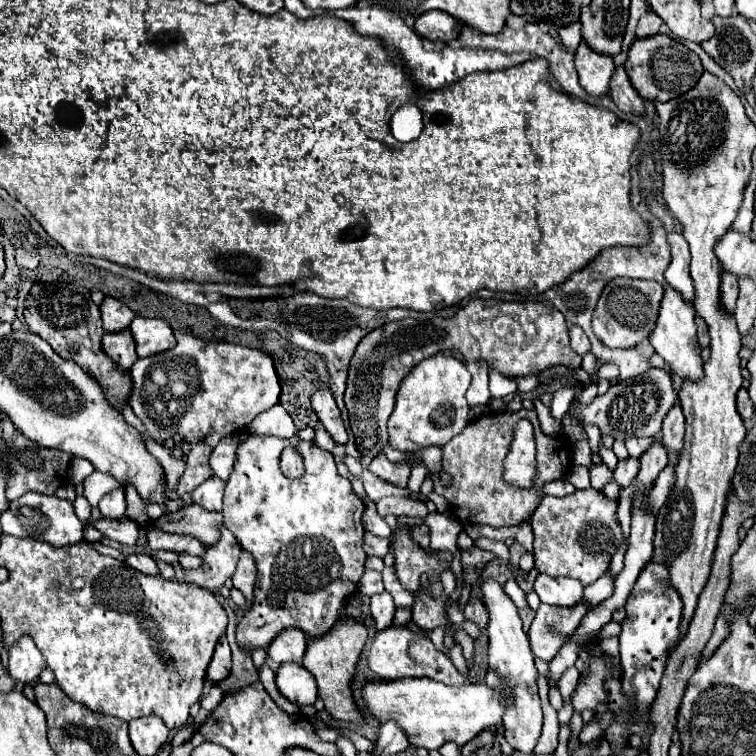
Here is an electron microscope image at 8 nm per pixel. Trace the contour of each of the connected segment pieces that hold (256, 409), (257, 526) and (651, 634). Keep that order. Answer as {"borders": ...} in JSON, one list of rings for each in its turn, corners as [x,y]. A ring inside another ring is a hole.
{"borders":[[[[177,333],[177,345],[173,349],[151,355],[147,359],[137,359],[137,363],[131,367],[131,381],[133,381],[129,395],[131,409],[145,425],[151,439],[163,445],[167,439],[179,435],[181,441],[189,445],[189,453],[185,459],[185,473],[179,479],[179,489],[177,489],[179,495],[189,493],[191,489],[201,485],[203,479],[211,475],[209,455],[215,449],[215,445],[227,435],[241,433],[261,411],[267,411],[273,405],[277,405],[281,393],[273,359],[267,353],[233,343],[211,343],[187,333]]],[[[257,437],[249,439],[237,449],[237,463],[227,479],[225,497],[223,497],[223,525],[233,531],[239,545],[255,557],[257,563],[257,585],[255,601],[249,613],[237,625],[237,643],[243,651],[253,653],[255,649],[267,649],[271,641],[289,627],[301,629],[307,637],[323,637],[337,623],[339,611],[351,599],[359,587],[359,579],[365,571],[365,559],[361,541],[363,541],[363,515],[365,503],[351,489],[351,481],[337,473],[333,455],[321,451],[309,441],[287,441],[277,437]],[[285,447],[295,447],[303,453],[305,473],[299,479],[285,477],[279,461]]],[[[649,561],[625,603],[627,617],[621,623],[621,667],[623,667],[623,693],[635,701],[639,711],[647,711],[655,699],[659,689],[659,681],[667,659],[673,647],[679,643],[681,637],[681,621],[683,621],[683,601],[677,589],[669,581],[669,569],[661,563]]]]}

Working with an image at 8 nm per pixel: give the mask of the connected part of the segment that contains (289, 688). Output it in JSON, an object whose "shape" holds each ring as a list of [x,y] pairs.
{"shape":[[[283,663],[277,671],[277,689],[291,703],[303,707],[317,701],[317,683],[299,663]]]}

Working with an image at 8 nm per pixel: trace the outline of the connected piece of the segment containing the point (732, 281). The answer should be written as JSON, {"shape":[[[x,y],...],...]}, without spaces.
{"shape":[[[723,273],[723,279],[721,279],[721,303],[723,303],[723,309],[727,309],[729,313],[733,313],[735,309],[735,299],[737,299],[737,277],[731,277],[731,273]]]}

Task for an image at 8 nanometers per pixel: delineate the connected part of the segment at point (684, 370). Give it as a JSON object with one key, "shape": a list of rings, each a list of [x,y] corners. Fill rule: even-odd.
{"shape":[[[665,283],[665,293],[661,299],[661,309],[659,309],[659,317],[655,323],[655,329],[649,335],[649,343],[653,345],[655,353],[659,353],[667,365],[671,367],[671,371],[679,377],[679,379],[699,379],[701,375],[701,367],[703,361],[699,357],[701,347],[697,345],[697,327],[695,327],[695,309],[689,301],[683,299],[683,295],[679,291],[675,291],[671,285]]]}

